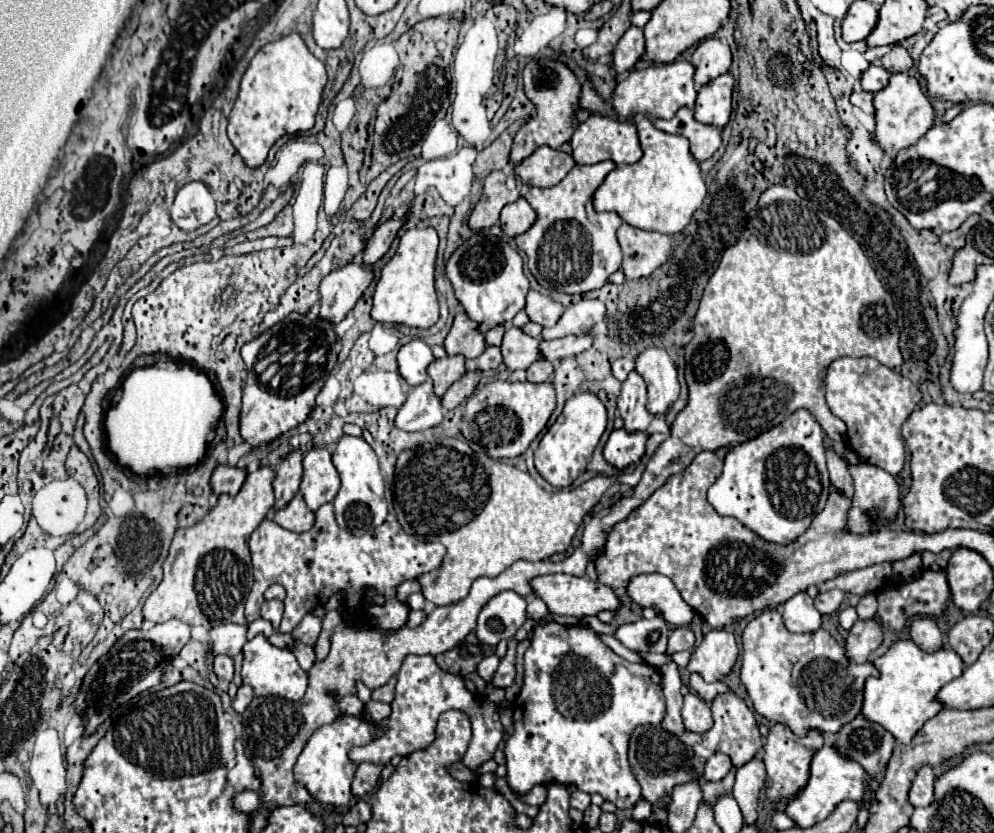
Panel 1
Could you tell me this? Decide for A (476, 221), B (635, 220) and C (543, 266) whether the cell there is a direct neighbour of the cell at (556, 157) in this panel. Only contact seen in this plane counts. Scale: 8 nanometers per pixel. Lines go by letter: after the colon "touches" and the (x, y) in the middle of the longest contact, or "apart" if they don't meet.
A: touches (518, 175)
B: apart
C: touches (557, 182)

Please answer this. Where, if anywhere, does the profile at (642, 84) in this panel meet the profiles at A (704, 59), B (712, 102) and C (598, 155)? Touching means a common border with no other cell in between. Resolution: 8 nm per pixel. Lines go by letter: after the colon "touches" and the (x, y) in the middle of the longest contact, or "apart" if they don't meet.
A: touches (693, 74)
B: touches (695, 98)
C: touches (623, 118)

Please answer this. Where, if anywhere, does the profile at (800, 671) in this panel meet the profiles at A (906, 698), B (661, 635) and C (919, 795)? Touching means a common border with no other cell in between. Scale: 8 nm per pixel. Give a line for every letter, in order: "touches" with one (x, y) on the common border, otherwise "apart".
A: touches (866, 681)
B: apart
C: apart

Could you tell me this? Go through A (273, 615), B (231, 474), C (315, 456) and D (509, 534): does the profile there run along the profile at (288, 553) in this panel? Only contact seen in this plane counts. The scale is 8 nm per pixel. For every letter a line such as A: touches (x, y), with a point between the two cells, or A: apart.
A: touches (282, 616)
B: apart
C: touches (309, 507)
D: touches (424, 540)

